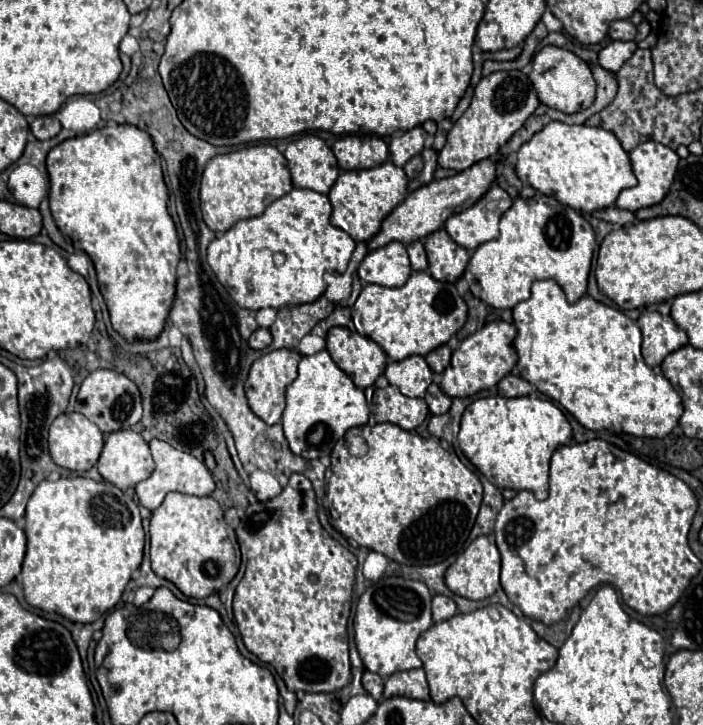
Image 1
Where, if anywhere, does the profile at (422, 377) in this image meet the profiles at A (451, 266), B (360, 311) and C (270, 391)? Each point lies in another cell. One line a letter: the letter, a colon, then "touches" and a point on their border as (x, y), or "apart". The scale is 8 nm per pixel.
A: apart
B: touches (407, 356)
C: apart

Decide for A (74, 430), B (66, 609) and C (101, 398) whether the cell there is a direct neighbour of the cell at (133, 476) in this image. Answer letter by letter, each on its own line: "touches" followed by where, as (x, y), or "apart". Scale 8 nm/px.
A: touches (101, 450)
B: touches (113, 484)
C: touches (118, 430)

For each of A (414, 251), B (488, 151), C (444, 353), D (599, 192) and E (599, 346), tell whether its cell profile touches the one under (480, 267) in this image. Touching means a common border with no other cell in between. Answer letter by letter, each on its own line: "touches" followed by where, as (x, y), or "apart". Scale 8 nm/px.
A: apart
B: apart
C: apart
D: touches (561, 201)
E: touches (557, 284)

